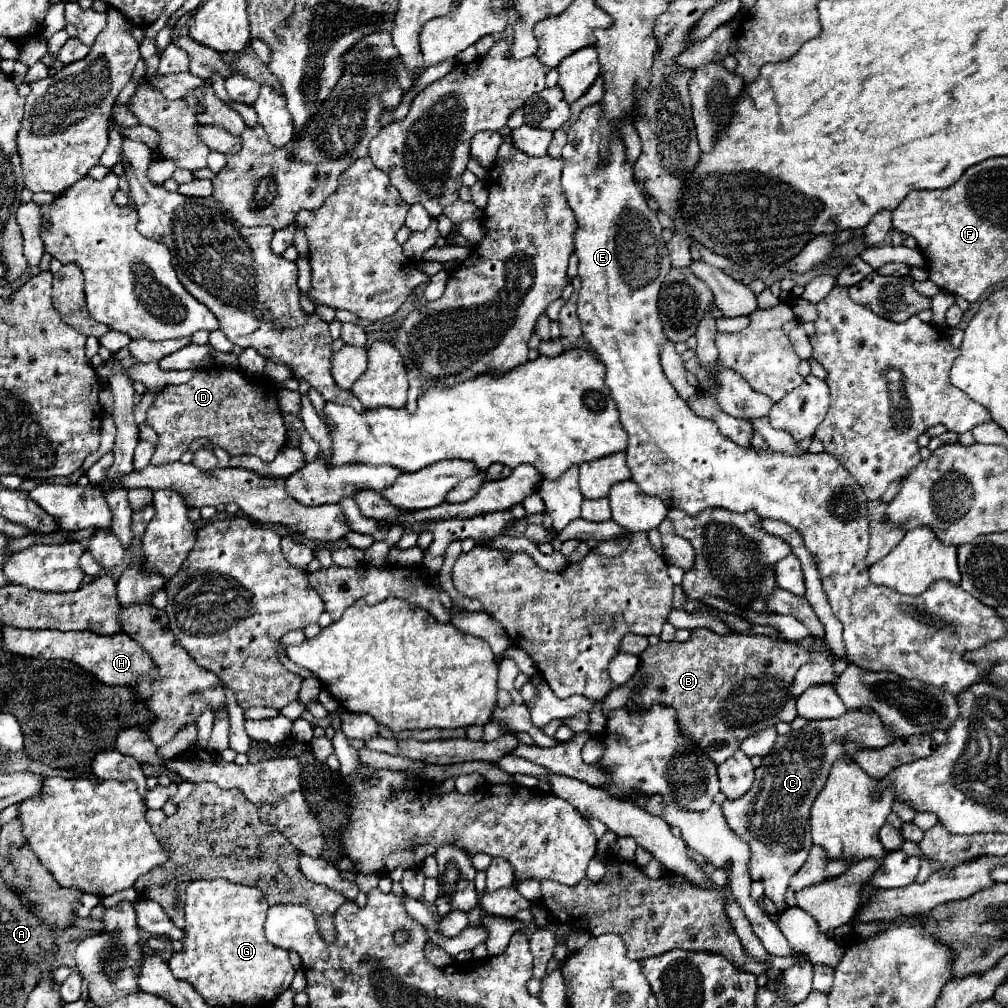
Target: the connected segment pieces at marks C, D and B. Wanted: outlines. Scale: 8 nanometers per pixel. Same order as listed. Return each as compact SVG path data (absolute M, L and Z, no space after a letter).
M852 709L840 719L808 721L802 731L778 735L772 751L762 757L762 765L756 769L756 779L744 797L722 803L728 827L750 845L750 877L764 885L766 897L778 907L784 905L790 877L804 865L812 847L812 835L808 829L810 807L820 793L820 787L824 787L830 767L842 757L852 761L842 747L846 741L856 743L860 749L878 749L894 743L876 713Z
M232 367L198 371L184 385L164 387L146 413L146 423L160 437L150 463L178 461L196 439L208 439L230 455L256 455L270 463L288 439L284 437L284 419L276 395L276 387L266 379L260 385Z
M694 629L690 639L686 643L678 641L660 641L658 645L650 645L640 655L638 673L624 685L610 691L610 695L602 701L602 711L608 715L608 711L616 707L624 707L628 699L636 701L636 705L650 707L654 701L664 703L668 707L674 707L680 719L680 727L690 739L700 743L702 751L716 761L718 765L730 759L736 751L740 741L744 741L748 735L762 731L764 727L772 727L780 721L792 723L796 717L796 705L790 695L792 679L804 663L808 663L810 655L800 645L778 643L772 641L766 635L728 635L720 637L708 629Z

